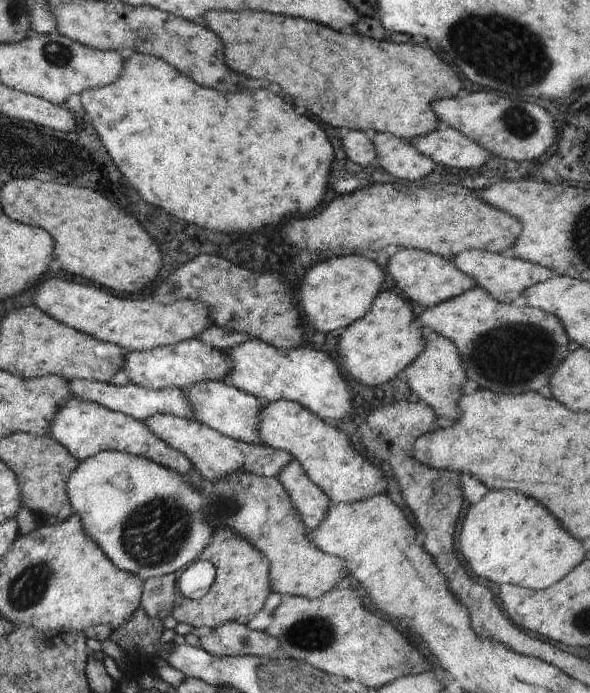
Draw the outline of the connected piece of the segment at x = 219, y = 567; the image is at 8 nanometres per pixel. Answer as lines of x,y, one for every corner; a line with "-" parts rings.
218,528
213,532
211,542
199,555
199,560
206,560
215,567
217,576
212,588
199,600
188,599
179,592
178,582
176,582
174,584
175,602
170,615
178,623
211,629
233,621
242,625
252,621
272,591
268,583
269,561
264,554
251,546
246,539
234,535
230,530

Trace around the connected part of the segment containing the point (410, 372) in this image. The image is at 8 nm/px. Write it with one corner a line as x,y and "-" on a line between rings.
432,330
425,331
424,352
410,366
405,368
406,380
415,399
428,404
434,410
436,417
446,417
450,420
458,418
456,404
460,400
461,389
466,384
467,376
461,361
460,350
452,340
444,338

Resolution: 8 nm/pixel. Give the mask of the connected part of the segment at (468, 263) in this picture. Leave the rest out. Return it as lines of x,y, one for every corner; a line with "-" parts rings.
465,250
460,252
452,264
468,274
470,278
474,279
478,287
484,288
492,298
502,302
504,304
519,303
524,294
524,290
534,286
535,284
546,282
549,278
552,278
552,272
546,270
544,266
536,266
536,264
530,264
515,256
500,256
500,254
492,254
492,252
482,252
482,250

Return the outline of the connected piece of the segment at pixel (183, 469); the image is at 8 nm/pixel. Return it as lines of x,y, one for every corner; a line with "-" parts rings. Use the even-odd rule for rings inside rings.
74,397
55,413
48,435
64,446
79,462
103,451
119,451
146,458
180,476
186,476
194,470
186,456
167,446
149,432
144,422
136,421
130,416
110,410
95,402
83,401
78,397

